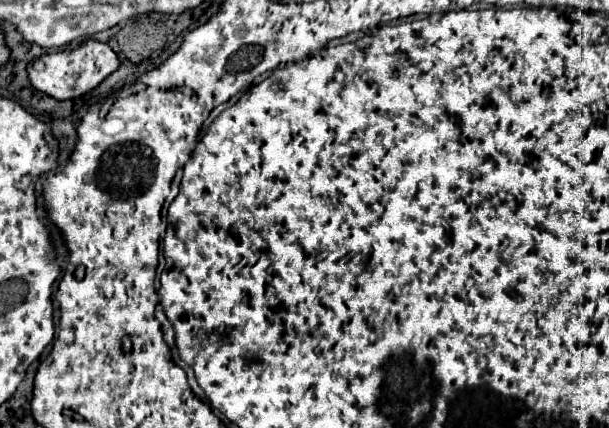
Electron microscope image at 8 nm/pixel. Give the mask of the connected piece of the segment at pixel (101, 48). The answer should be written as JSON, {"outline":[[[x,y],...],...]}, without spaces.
{"outline":[[[85,40],[73,50],[61,50],[55,54],[43,54],[41,58],[33,60],[27,64],[27,74],[31,84],[39,90],[45,92],[47,96],[55,100],[69,100],[77,98],[89,90],[93,90],[97,84],[105,80],[113,70],[117,70],[119,60],[117,54],[103,42],[97,40]]]}

